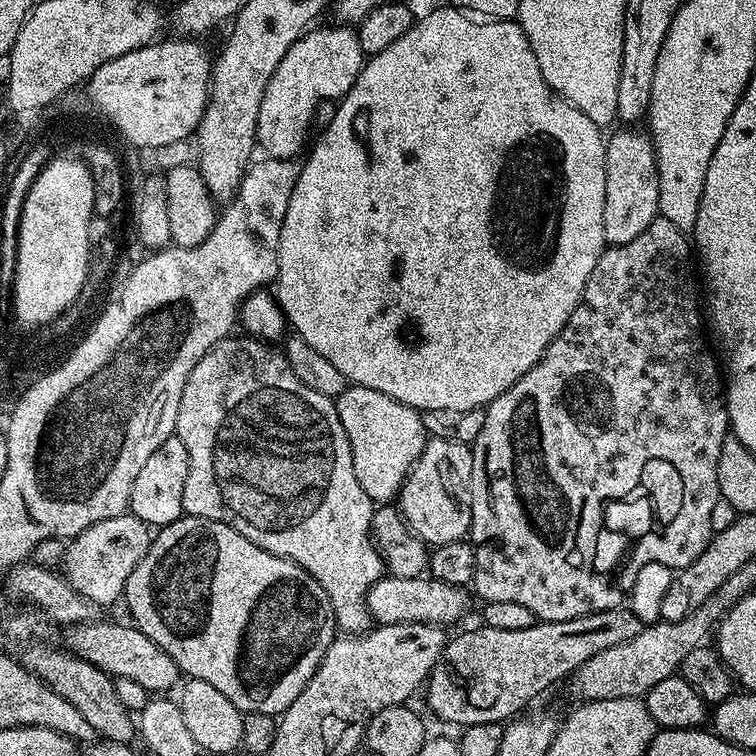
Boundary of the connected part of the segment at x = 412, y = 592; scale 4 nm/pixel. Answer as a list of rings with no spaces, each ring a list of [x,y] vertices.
[[[385,575],[374,582],[368,592],[368,612],[377,625],[422,622],[449,626],[463,614],[468,604],[468,596],[464,592],[467,591],[461,585],[433,580],[427,575],[414,578]]]

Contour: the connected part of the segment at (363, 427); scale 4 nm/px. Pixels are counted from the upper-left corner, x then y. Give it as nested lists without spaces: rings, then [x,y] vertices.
[[[357,384],[345,387],[344,393],[335,397],[334,403],[342,430],[346,430],[346,438],[350,442],[354,478],[358,478],[358,486],[366,490],[373,502],[391,501],[388,499],[399,493],[418,454],[422,454],[424,449],[426,433],[423,415],[378,390]]]

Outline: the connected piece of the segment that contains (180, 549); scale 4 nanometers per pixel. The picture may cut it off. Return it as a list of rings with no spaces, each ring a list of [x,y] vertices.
[[[185,514],[172,524],[163,525],[155,533],[148,552],[140,559],[138,566],[134,566],[134,570],[126,582],[122,600],[123,603],[128,603],[128,612],[132,615],[130,617],[131,623],[140,628],[142,634],[146,634],[146,638],[150,638],[150,642],[154,642],[159,648],[166,650],[166,654],[170,654],[170,658],[174,658],[174,662],[185,677],[210,682],[219,693],[226,694],[230,702],[243,714],[257,712],[258,714],[270,714],[274,717],[283,714],[294,702],[294,698],[298,698],[298,694],[302,694],[306,682],[310,682],[310,678],[318,670],[326,650],[338,636],[330,598],[326,598],[326,590],[322,590],[322,586],[318,586],[318,582],[309,572],[302,570],[302,566],[298,566],[286,558],[262,550],[262,546],[250,542],[250,538],[238,534],[238,530],[234,530],[217,520],[202,518],[201,516]]]

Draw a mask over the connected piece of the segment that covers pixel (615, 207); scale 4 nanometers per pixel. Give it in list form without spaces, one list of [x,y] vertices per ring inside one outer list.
[[[624,126],[621,132],[616,132],[613,136],[609,135],[606,140],[606,206],[602,210],[602,230],[604,231],[605,241],[609,245],[625,244],[634,242],[646,226],[656,219],[660,203],[658,202],[658,166],[656,165],[656,151],[652,145],[651,135],[647,131],[641,130],[636,126]]]

